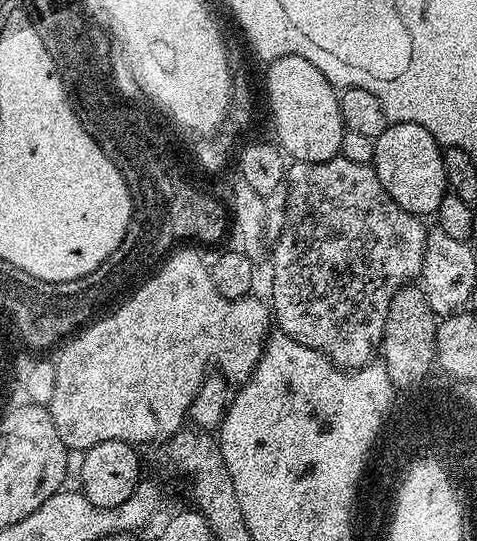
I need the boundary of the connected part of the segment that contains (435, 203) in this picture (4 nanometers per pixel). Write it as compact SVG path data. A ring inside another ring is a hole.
M396 122L387 125L386 131L374 141L374 158L372 165L376 176L380 176L380 184L384 184L384 192L400 204L410 214L419 216L437 215L440 200L448 193L444 176L443 147L420 124Z

